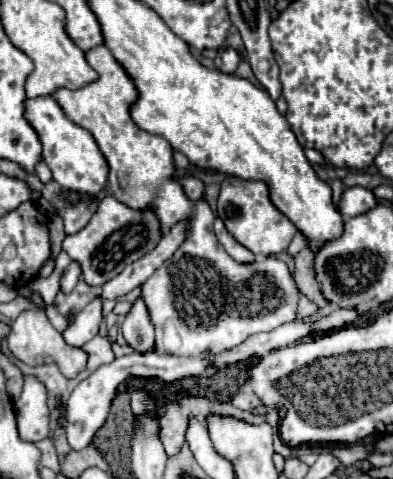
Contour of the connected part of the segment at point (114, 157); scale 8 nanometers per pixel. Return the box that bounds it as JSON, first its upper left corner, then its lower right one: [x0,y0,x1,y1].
[53,46,195,234]

